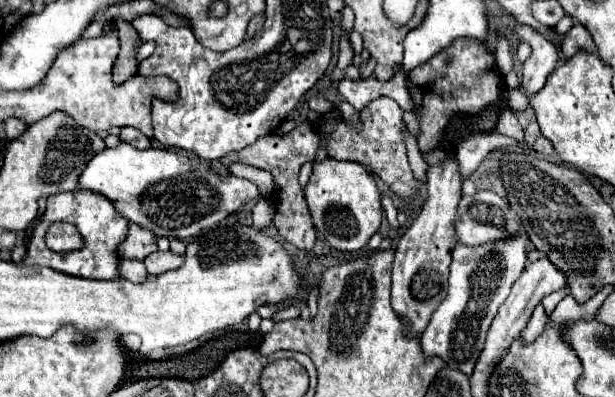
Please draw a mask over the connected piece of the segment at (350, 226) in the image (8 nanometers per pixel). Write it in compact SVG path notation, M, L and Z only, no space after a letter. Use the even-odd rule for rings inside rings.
M327 158L313 164L313 174L305 186L305 200L313 218L313 224L325 240L337 250L361 250L367 246L369 238L379 230L383 208L381 194L371 178L371 174L351 160Z

